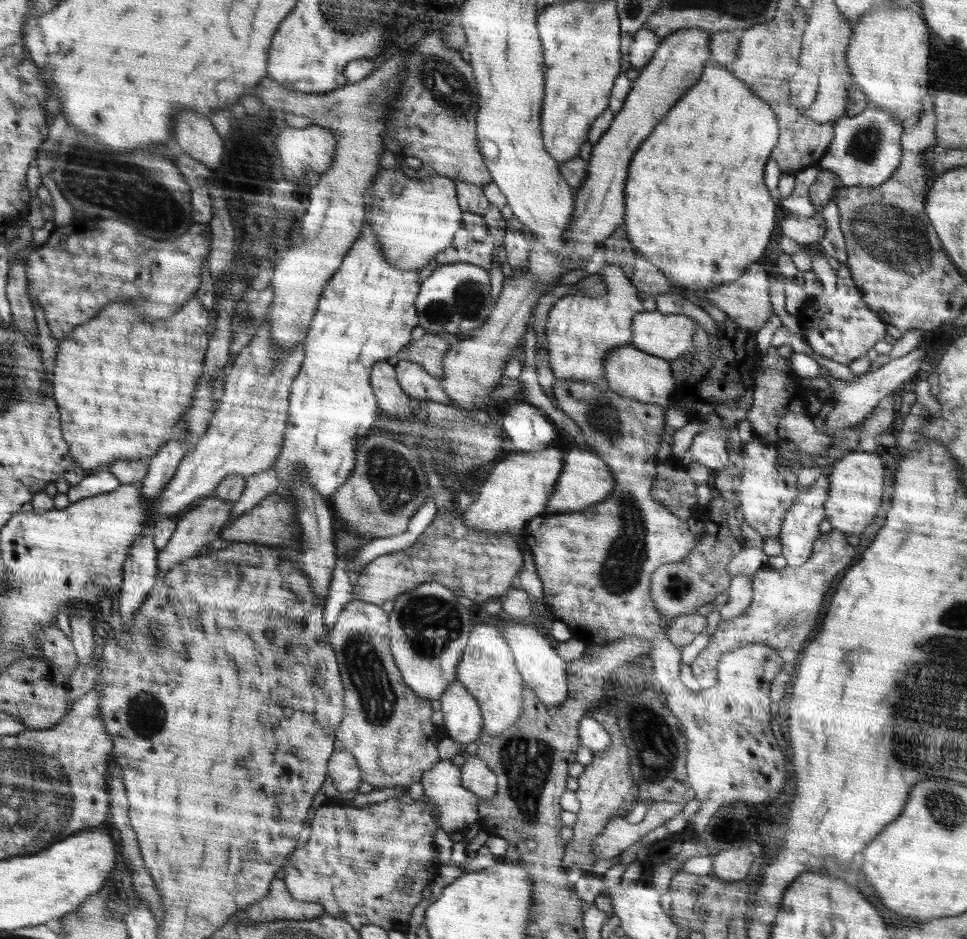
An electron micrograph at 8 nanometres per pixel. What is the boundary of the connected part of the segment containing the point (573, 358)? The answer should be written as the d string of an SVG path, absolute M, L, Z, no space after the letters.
M610 258L607 264L599 272L602 281L606 284L606 292L600 296L564 296L560 298L554 307L548 312L546 321L546 342L549 354L549 364L556 381L592 381L597 389L603 393L609 393L610 387L603 377L603 358L612 349L630 346L632 344L632 319L638 312L653 312L656 310L655 297L643 296L630 283L620 270L620 264Z

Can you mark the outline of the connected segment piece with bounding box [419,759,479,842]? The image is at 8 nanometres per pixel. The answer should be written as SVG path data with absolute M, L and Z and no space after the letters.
M450 759L436 762L430 770L424 772L419 781L424 787L424 796L432 799L439 810L440 826L452 842L468 842L468 831L479 822L479 796L461 786L460 767L454 766Z

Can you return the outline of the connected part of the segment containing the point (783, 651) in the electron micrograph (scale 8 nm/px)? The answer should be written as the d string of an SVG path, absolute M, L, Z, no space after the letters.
M836 529L821 533L804 564L786 565L782 569L764 566L753 574L753 599L750 606L738 618L718 623L712 639L691 663L693 676L702 690L716 686L717 664L724 653L750 643L765 644L772 647L784 662L796 662L804 643L809 643L806 638L810 638L816 630L816 620L825 602L824 595L831 590L834 578L850 564L854 556L854 547L850 546L846 537L846 534Z

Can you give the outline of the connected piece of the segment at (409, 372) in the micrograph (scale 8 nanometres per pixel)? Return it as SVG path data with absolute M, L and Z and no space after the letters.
M399 360L395 365L395 373L401 389L412 399L452 405L450 397L442 390L438 379L426 372L421 364L411 360Z

